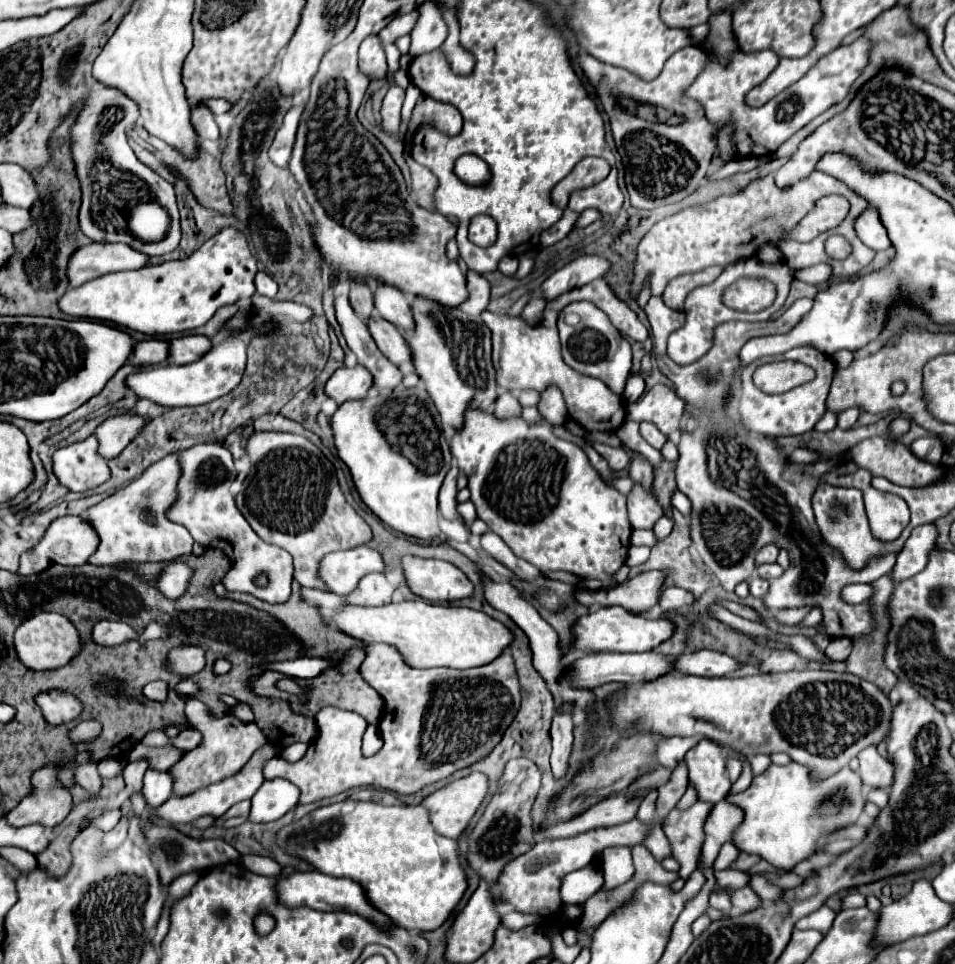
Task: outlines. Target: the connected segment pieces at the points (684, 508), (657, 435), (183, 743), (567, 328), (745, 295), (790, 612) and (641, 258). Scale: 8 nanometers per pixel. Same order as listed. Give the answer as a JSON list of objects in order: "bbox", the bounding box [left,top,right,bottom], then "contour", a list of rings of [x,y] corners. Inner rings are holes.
[{"bbox":[672,490,691,515],"contour":[[[677,490],[672,496],[672,505],[684,515],[691,513],[691,502],[681,491]]]},{"bbox":[639,421,667,450],"contour":[[[647,421],[639,423],[639,433],[641,433],[641,437],[643,437],[651,447],[655,447],[655,449],[658,450],[661,450],[661,447],[665,445],[665,441],[667,441],[667,437],[665,437],[653,423]]]},{"bbox":[173,729,201,749],"contour":[[[183,729],[179,733],[179,737],[173,739],[173,745],[181,747],[181,749],[195,749],[201,743],[201,733],[197,733],[195,729]]]},{"bbox":[559,301,631,395],"contour":[[[591,301],[569,303],[559,315],[559,335],[563,345],[563,359],[569,367],[601,379],[617,395],[623,393],[631,371],[631,345],[597,305]]]},{"bbox":[725,279,775,311],"contour":[[[741,279],[725,291],[725,305],[737,311],[761,311],[775,301],[775,287],[767,279]]]},{"bbox":[775,607,809,625],"contour":[[[805,607],[805,609],[781,609],[781,611],[775,611],[775,621],[781,625],[797,625],[807,613],[809,613],[809,607]]]},{"bbox":[631,171,873,295],"contour":[[[815,171],[809,179],[799,181],[789,191],[781,191],[775,185],[773,177],[767,175],[763,179],[753,181],[749,187],[745,187],[737,195],[721,195],[715,201],[709,201],[705,205],[693,205],[693,207],[687,207],[687,209],[683,209],[683,211],[679,211],[671,217],[661,219],[659,223],[655,223],[651,227],[651,231],[641,239],[641,243],[637,247],[635,281],[633,281],[631,289],[637,295],[641,291],[641,285],[645,281],[645,277],[651,273],[653,275],[651,291],[653,291],[653,295],[661,295],[665,285],[671,279],[675,279],[677,275],[695,273],[695,271],[701,271],[701,269],[711,267],[711,265],[727,267],[729,263],[735,263],[737,259],[751,257],[767,241],[779,241],[783,229],[795,227],[813,209],[815,201],[819,197],[829,195],[829,193],[839,193],[839,195],[849,199],[851,209],[849,209],[847,217],[835,229],[829,229],[829,231],[817,235],[809,243],[781,241],[779,249],[783,253],[783,261],[793,271],[803,269],[803,267],[811,267],[811,265],[817,265],[817,263],[829,263],[833,267],[833,275],[837,279],[851,277],[851,275],[859,273],[873,259],[873,251],[859,241],[859,237],[855,235],[855,229],[853,229],[853,221],[867,207],[867,201],[861,195],[853,193],[843,181],[837,181],[835,177],[831,177],[827,173]],[[833,233],[839,233],[839,235],[847,237],[853,245],[853,253],[843,261],[835,261],[835,259],[829,259],[825,255],[825,249],[823,249],[825,239]]]}]

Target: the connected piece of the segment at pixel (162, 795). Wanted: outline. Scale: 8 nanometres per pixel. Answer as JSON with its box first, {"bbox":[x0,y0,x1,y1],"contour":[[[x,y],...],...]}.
{"bbox":[141,767,173,809],"contour":[[[149,767],[145,771],[141,791],[147,799],[147,805],[157,809],[157,805],[163,805],[173,795],[173,775],[169,771],[157,771]]]}

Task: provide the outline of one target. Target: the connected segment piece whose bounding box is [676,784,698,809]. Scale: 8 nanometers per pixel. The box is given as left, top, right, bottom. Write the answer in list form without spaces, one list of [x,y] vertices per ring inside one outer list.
[[[692,785],[687,786],[686,792],[684,793],[683,797],[679,800],[679,802],[676,805],[676,808],[678,809],[687,809],[693,803],[696,803],[698,801],[697,799],[697,792],[695,789],[693,789]]]

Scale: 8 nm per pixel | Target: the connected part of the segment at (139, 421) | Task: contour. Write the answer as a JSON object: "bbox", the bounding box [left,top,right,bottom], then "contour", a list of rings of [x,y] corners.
{"bbox":[95,413,145,459],"contour":[[[121,413],[105,419],[95,431],[99,437],[99,453],[105,459],[117,457],[133,441],[133,437],[141,433],[143,427],[145,419],[133,413]]]}

